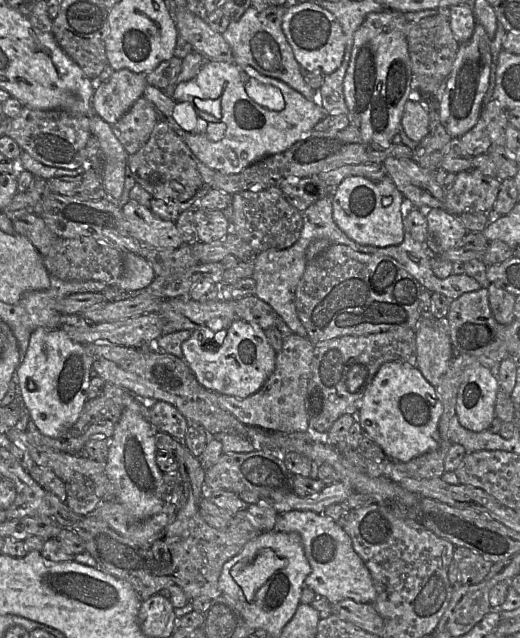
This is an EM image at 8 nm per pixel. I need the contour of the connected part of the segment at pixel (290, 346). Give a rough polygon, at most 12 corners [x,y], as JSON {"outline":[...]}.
{"outline":[[287,333],[273,373],[216,402],[248,427],[308,432],[314,345]]}

